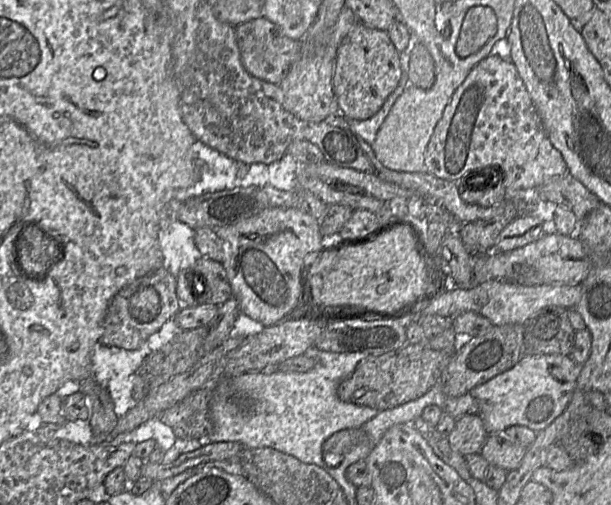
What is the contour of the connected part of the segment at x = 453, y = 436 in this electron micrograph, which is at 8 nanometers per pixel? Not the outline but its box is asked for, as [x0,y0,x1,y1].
[448,415,488,457]

